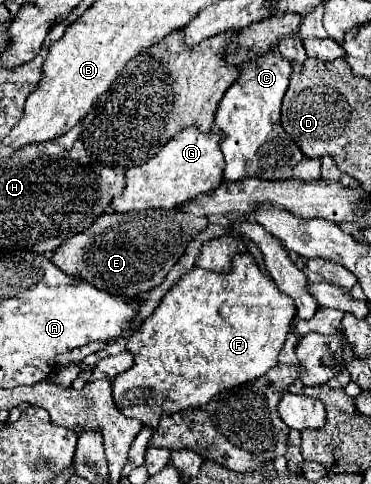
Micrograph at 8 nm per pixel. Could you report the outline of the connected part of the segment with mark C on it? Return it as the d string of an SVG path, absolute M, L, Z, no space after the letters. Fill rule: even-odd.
M268 51L254 61L240 65L242 75L224 93L216 109L214 125L224 133L222 153L226 159L226 181L238 181L244 177L256 179L292 179L292 169L298 161L306 159L302 149L284 131L280 121L282 97L288 89L288 77L292 73L290 63L282 61L278 51Z

